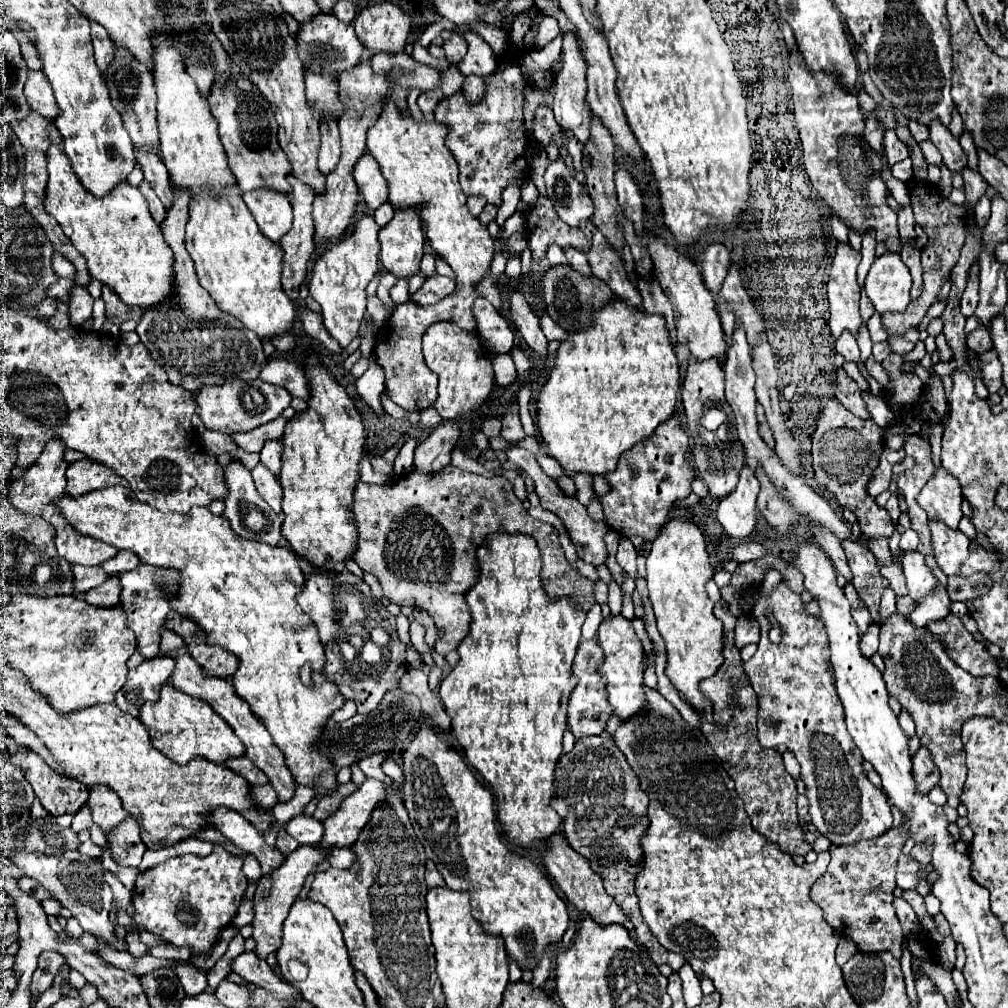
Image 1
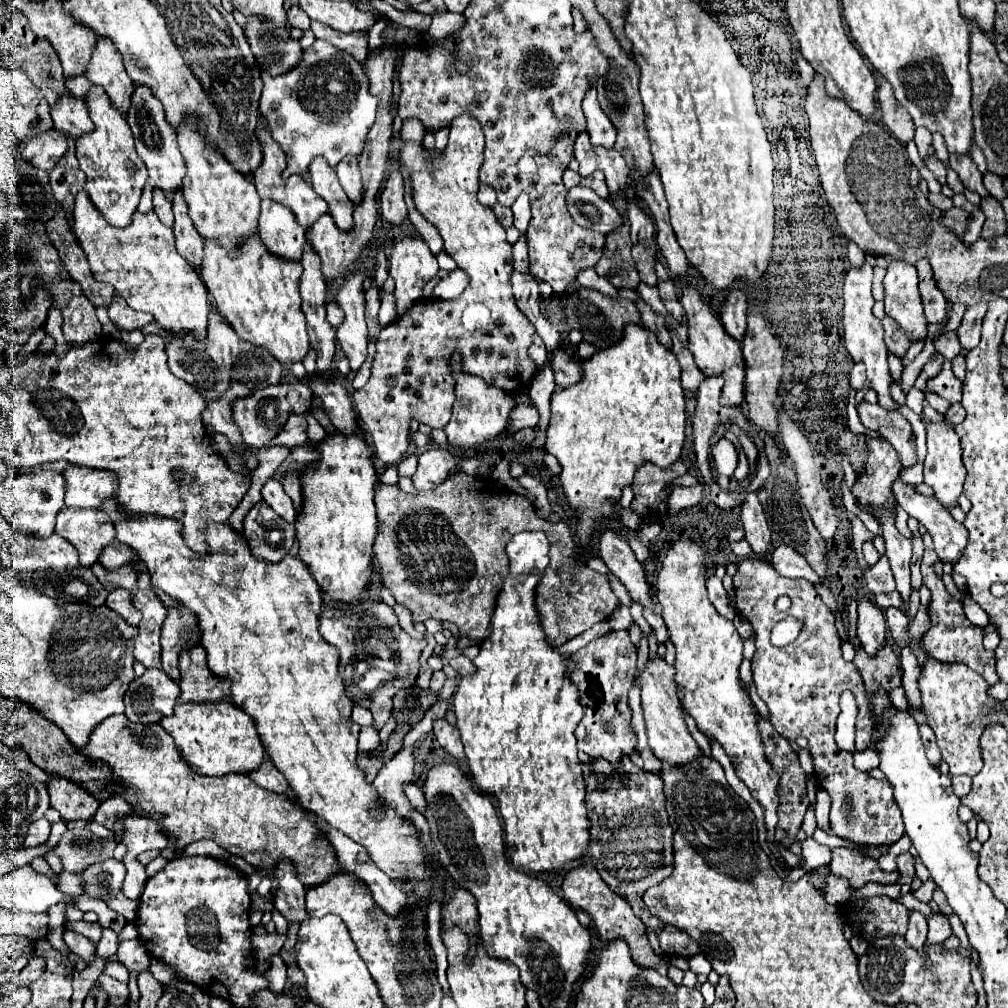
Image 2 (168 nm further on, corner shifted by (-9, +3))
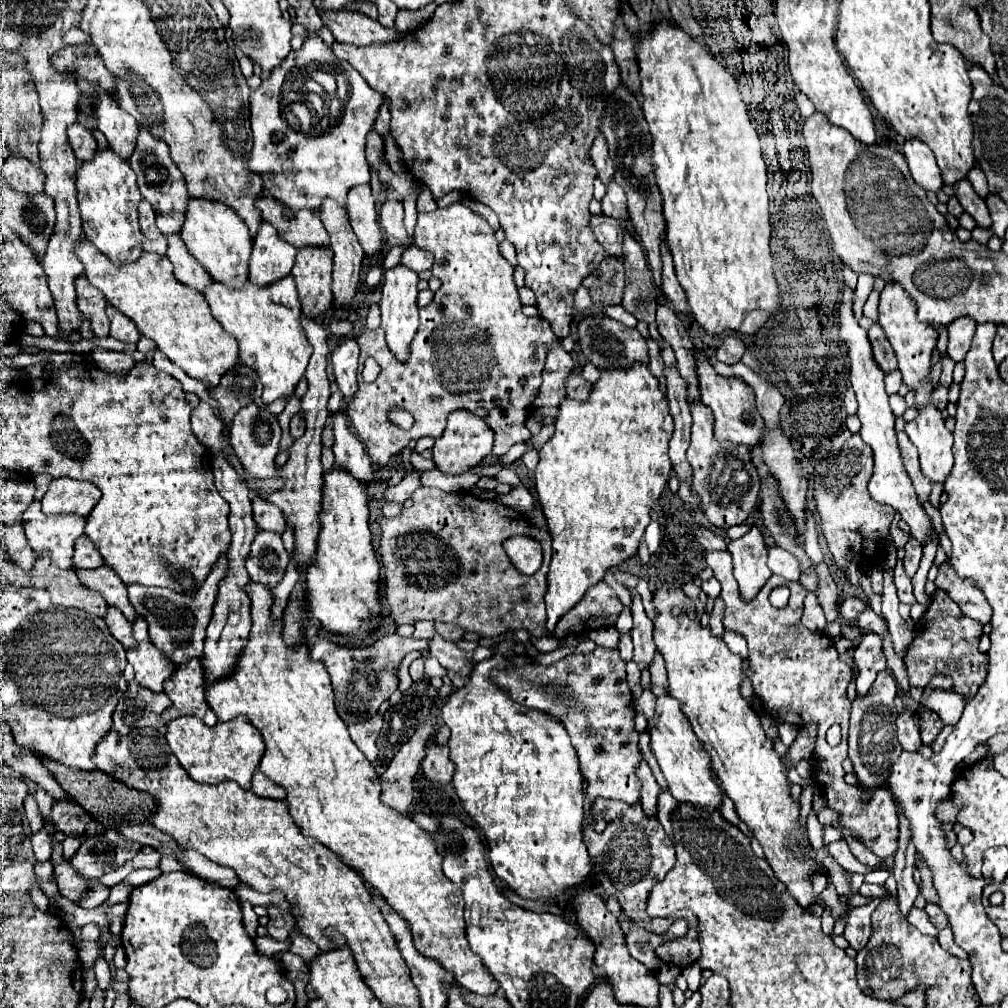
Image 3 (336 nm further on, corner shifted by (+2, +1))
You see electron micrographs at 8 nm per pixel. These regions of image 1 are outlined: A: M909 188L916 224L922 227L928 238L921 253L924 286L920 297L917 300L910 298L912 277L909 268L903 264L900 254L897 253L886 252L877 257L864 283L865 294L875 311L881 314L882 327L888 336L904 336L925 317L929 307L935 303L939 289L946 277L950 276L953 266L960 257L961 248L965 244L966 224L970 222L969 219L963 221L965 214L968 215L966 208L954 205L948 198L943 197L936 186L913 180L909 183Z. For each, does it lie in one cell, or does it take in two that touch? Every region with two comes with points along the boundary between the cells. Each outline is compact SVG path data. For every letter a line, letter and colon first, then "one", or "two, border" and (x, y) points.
A: two, border (911, 299), (906, 309), (902, 312), (886, 311), (881, 314)

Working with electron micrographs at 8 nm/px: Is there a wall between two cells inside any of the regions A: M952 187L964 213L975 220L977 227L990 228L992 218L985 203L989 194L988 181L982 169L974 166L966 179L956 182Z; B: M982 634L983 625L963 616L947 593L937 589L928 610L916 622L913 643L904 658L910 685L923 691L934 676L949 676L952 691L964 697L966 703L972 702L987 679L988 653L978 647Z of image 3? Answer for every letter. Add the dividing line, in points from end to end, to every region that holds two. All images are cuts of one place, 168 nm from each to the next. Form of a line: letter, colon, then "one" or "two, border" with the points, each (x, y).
A: two, border (965, 179), (972, 189), (984, 200)
B: one

